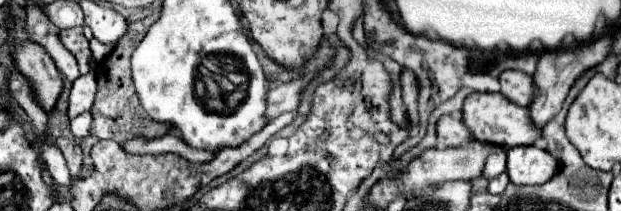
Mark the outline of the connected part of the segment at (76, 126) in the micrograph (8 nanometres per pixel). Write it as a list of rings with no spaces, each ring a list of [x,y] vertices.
[[[89,111],[74,118],[70,122],[70,130],[72,130],[74,138],[88,138],[90,136],[90,124],[92,124],[92,115]]]

